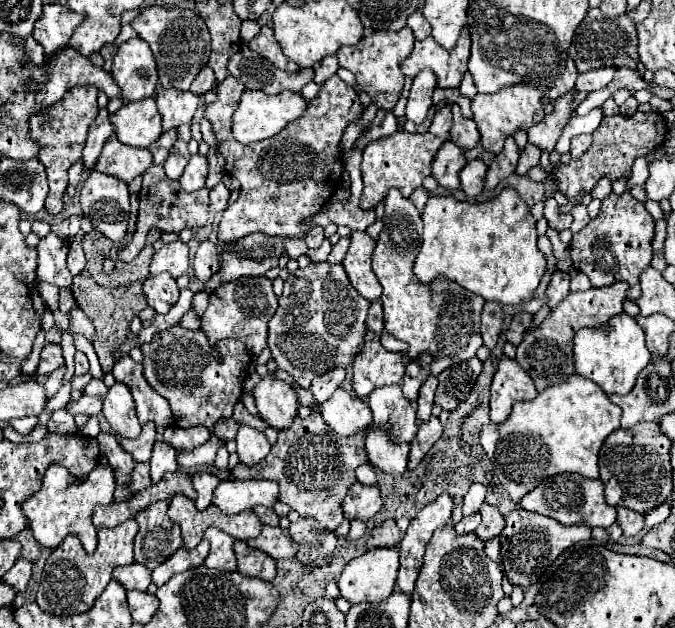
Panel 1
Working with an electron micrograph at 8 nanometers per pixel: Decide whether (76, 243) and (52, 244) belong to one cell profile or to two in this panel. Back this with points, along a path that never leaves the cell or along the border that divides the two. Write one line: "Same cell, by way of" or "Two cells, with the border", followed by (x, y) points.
Two cells, with the border (68, 242), (69, 253), (67, 257), (67, 264), (72, 274), (72, 277)

